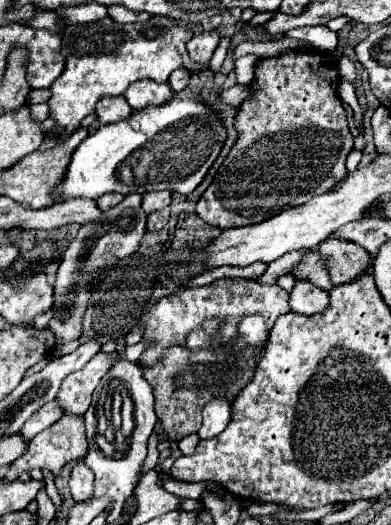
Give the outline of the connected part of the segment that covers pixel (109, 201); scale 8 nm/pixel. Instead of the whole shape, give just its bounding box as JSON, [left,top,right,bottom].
[97,193,125,211]

